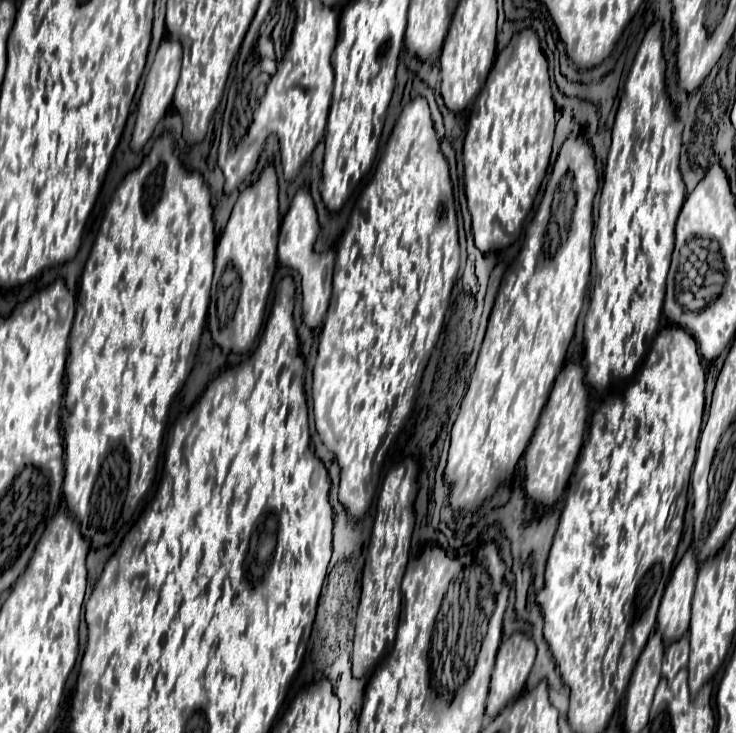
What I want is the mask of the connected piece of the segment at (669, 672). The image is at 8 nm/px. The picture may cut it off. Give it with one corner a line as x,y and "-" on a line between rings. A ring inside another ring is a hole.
688,637
672,643
666,647
666,653
664,653
664,665
662,665
662,675
666,677
666,681
670,683
676,673
688,665

